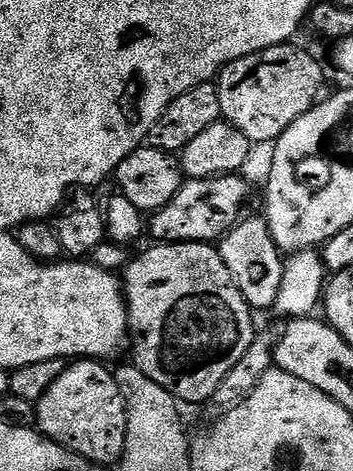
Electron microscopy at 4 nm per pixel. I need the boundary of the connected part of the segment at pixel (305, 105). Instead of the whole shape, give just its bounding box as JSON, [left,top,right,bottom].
[215,42,325,145]

